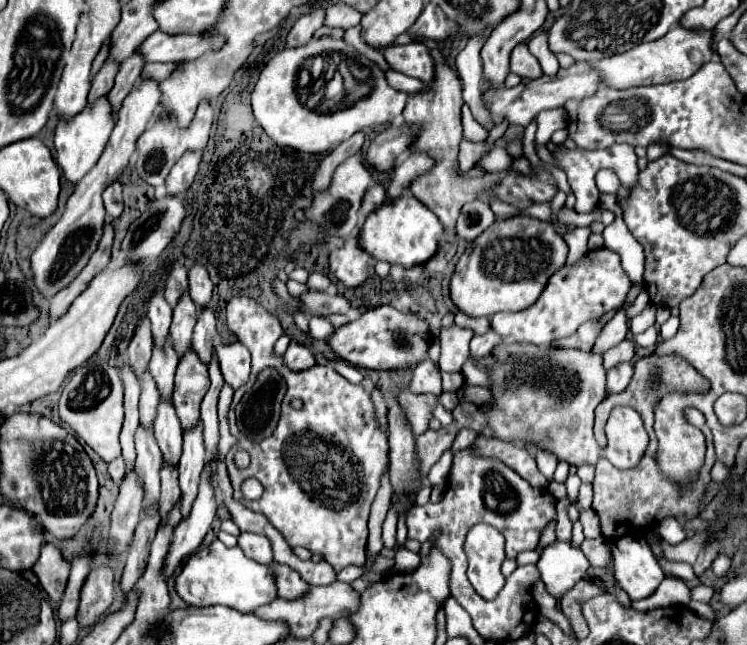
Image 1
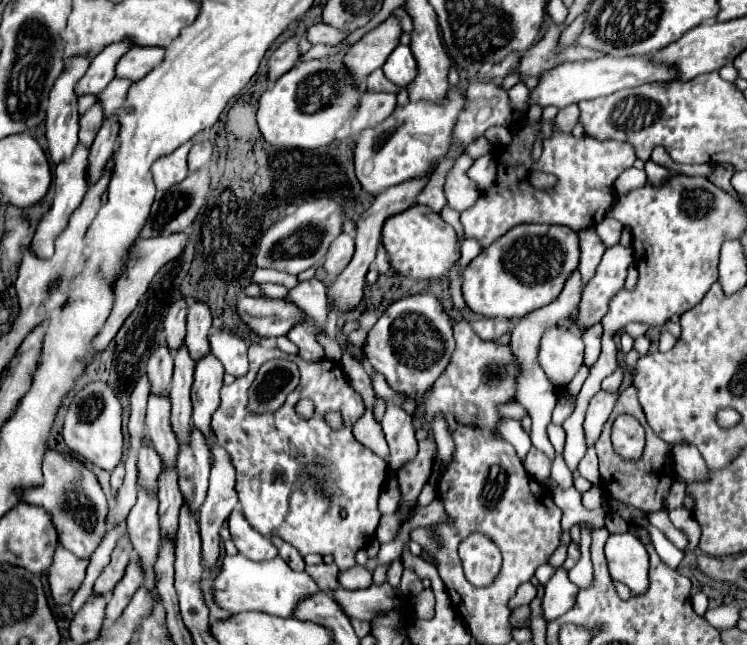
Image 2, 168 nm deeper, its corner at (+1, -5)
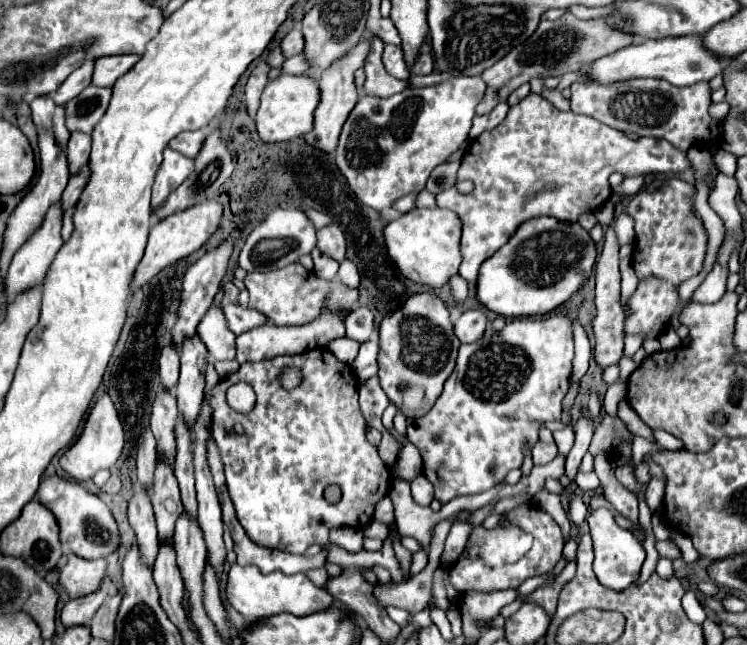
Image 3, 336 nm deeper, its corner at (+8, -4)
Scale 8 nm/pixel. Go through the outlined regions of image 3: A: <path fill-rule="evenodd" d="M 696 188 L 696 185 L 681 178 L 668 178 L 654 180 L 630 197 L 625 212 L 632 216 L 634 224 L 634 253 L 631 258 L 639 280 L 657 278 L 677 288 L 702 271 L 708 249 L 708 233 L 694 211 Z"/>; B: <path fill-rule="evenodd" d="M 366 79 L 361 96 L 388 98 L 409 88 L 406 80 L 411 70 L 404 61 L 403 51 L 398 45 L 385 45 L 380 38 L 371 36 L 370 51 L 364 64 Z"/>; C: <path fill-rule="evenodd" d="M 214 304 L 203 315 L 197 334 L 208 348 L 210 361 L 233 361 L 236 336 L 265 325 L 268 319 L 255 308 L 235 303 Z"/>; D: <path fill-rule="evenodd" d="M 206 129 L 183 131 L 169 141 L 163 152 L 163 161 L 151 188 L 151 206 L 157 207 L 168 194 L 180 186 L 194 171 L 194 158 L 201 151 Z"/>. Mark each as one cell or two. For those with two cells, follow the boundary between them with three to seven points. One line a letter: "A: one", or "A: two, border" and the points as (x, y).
A: one
B: two, border (385, 45), (380, 55), (383, 67), (392, 76), (405, 81)
C: two, border (222, 305), (226, 324), (237, 335)
D: two, border (169, 146), (181, 152), (192, 160)

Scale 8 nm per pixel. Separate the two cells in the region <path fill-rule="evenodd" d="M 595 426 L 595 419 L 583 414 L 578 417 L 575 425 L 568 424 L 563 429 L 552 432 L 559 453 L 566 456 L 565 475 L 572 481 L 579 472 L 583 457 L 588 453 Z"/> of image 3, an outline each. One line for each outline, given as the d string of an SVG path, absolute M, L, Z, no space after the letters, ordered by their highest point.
M584 414L580 415L576 424L573 425L576 438L574 440L574 446L566 456L565 463L565 475L572 481L574 481L577 472L579 472L579 466L581 465L583 457L588 453L588 448L595 433L595 426L595 419L592 418L592 416Z
M568 424L561 430L552 432L553 441L556 444L559 453L567 456L570 449L574 446L575 434L573 424Z

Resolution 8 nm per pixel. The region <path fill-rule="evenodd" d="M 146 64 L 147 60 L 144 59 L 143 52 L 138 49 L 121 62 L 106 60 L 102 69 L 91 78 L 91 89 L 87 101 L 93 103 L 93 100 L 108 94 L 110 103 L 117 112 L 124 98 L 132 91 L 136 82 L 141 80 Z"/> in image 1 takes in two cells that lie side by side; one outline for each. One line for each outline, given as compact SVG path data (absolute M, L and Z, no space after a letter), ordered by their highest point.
M138 49L134 50L131 56L120 62L119 71L115 77L112 90L107 93L115 112L120 109L122 101L124 101L124 98L135 87L136 82L141 80L141 75L146 64L147 60L144 59L143 52Z
M106 60L102 65L102 69L94 74L91 78L91 89L89 91L87 101L93 103L102 95L106 95L112 90L115 77L119 71L119 60Z

